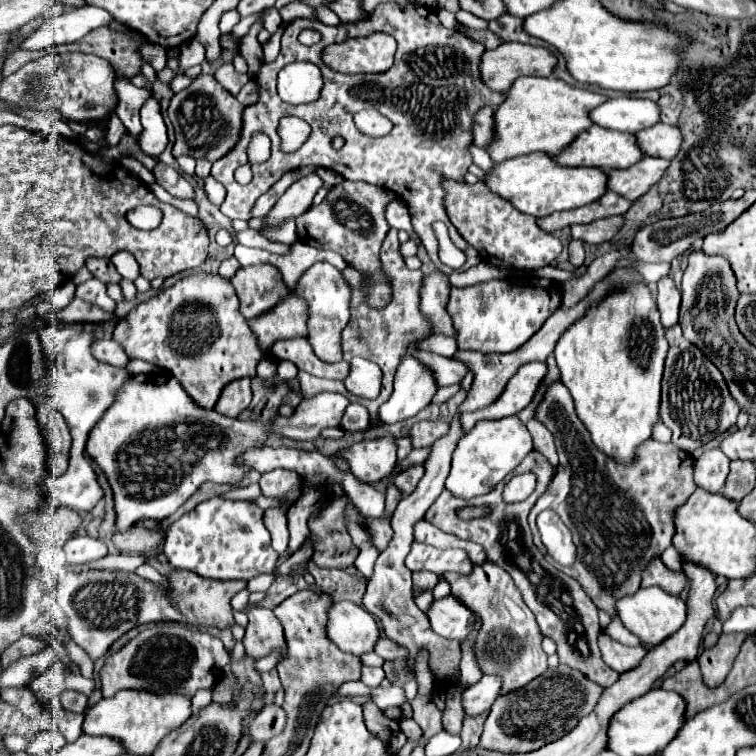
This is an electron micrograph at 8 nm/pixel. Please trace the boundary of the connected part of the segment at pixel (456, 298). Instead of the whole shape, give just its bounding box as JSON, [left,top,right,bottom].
[447,278,561,354]

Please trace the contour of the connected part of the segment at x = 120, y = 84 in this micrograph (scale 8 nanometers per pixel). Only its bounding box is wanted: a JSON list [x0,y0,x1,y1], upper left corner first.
[115,76,151,134]

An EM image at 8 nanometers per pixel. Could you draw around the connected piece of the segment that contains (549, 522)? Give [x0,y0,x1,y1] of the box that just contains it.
[537,510,575,566]

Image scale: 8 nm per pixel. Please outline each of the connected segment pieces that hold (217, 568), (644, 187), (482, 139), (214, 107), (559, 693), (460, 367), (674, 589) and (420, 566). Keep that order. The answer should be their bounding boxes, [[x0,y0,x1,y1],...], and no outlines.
[[163,498,279,580],[609,156,669,200],[473,108,495,150],[167,74,245,162],[479,666,603,754],[415,350,467,388],[641,558,687,596],[405,542,473,576]]

